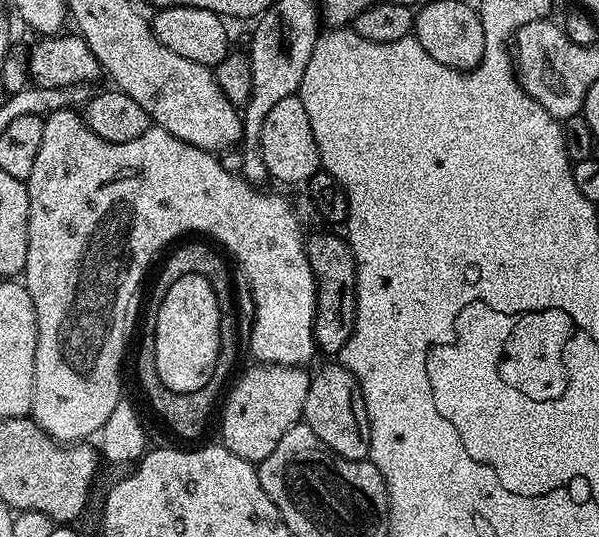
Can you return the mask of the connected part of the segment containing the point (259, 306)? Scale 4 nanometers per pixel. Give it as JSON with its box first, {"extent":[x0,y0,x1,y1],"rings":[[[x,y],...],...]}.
{"extent":[23,108,318,443],"rings":[[[76,108],[60,109],[44,118],[43,140],[39,143],[39,155],[35,155],[35,167],[31,167],[31,175],[27,182],[29,191],[29,226],[27,227],[27,263],[23,274],[23,284],[31,295],[31,303],[37,316],[37,346],[35,347],[35,367],[33,368],[33,408],[31,416],[45,434],[62,443],[81,443],[89,436],[100,434],[104,423],[110,418],[115,405],[122,401],[121,393],[121,360],[125,357],[125,336],[129,333],[129,325],[137,325],[137,288],[153,261],[153,256],[160,249],[168,250],[178,239],[186,235],[204,235],[212,239],[230,258],[237,260],[239,268],[245,272],[249,280],[249,289],[253,292],[253,330],[249,333],[249,349],[258,362],[267,365],[308,366],[313,353],[318,352],[313,338],[313,324],[317,310],[317,284],[311,271],[311,263],[305,254],[306,234],[303,225],[296,218],[294,206],[281,197],[268,197],[256,185],[250,185],[240,173],[229,174],[223,171],[220,160],[212,152],[201,150],[191,143],[181,142],[175,135],[158,127],[151,127],[139,141],[127,143],[111,143],[107,139],[99,139],[91,127],[85,125],[84,116]]]}

